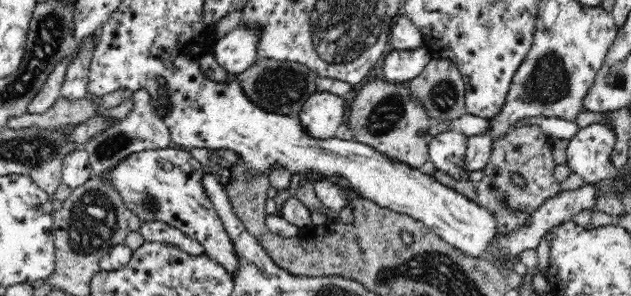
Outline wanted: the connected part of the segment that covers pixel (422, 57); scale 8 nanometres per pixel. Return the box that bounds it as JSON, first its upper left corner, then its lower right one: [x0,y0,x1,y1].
[383,46,432,82]

